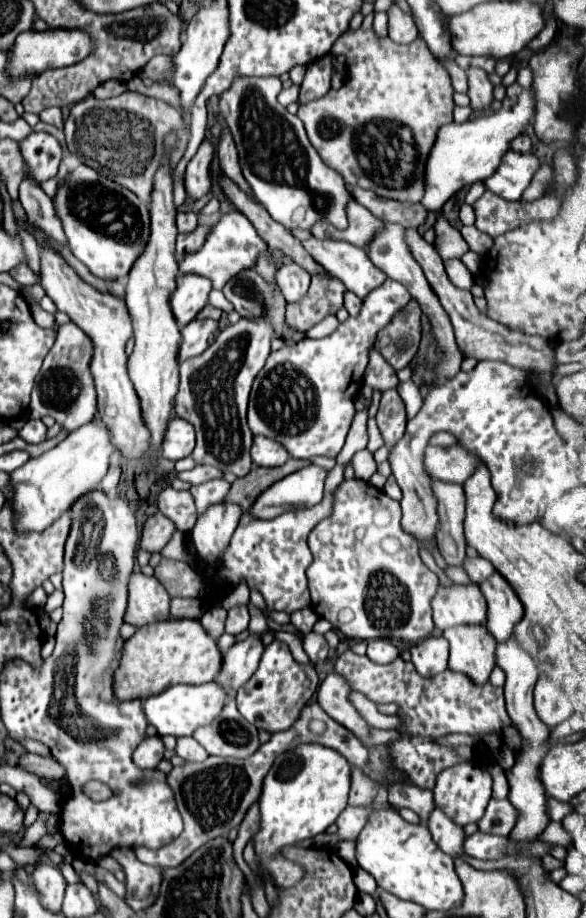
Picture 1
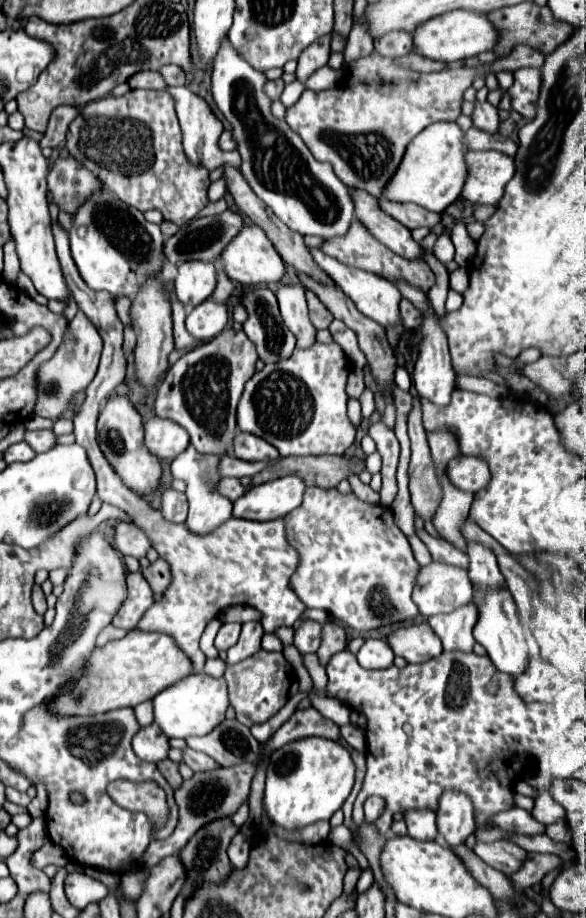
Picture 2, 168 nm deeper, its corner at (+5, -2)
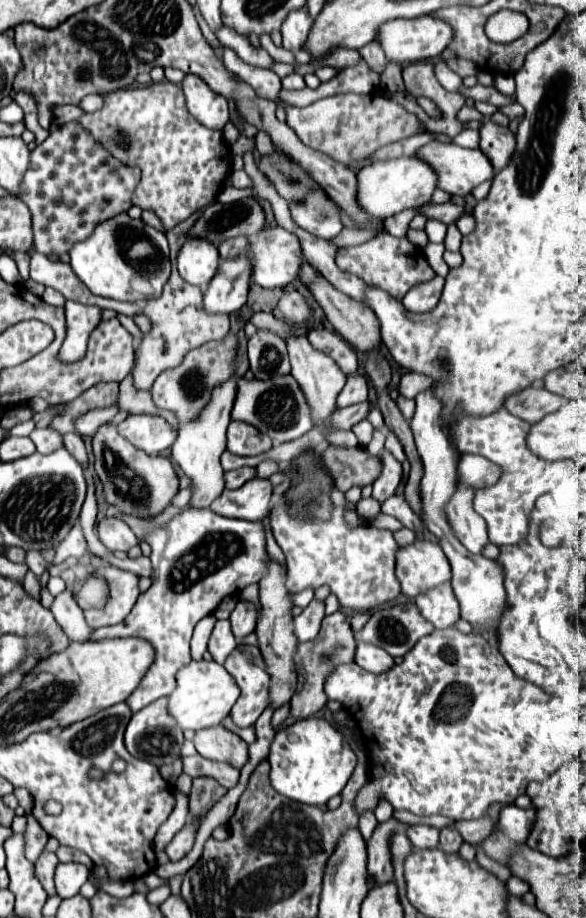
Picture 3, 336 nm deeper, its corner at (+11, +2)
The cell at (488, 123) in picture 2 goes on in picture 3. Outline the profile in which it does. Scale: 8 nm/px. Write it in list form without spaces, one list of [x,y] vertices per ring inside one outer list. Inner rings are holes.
[[[484,118],[484,126],[480,128],[480,150],[492,162],[494,172],[500,172],[508,166],[514,150],[516,150],[516,136],[490,118]]]

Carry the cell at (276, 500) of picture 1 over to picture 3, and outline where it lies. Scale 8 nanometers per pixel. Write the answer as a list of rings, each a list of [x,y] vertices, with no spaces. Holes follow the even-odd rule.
[[[252,478],[238,490],[224,490],[210,504],[210,510],[226,518],[260,522],[270,508],[270,496],[272,496],[270,480]]]

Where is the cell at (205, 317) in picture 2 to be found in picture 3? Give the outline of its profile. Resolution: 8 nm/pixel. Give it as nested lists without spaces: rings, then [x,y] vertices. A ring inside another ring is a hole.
[[[240,254],[228,258],[220,264],[220,270],[210,280],[204,294],[204,308],[208,312],[232,314],[246,304],[250,278],[252,278],[252,258],[250,254]]]

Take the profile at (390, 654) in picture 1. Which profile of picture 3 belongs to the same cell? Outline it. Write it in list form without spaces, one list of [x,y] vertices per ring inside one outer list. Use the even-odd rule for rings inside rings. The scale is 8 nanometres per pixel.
[[[358,644],[356,664],[368,672],[386,672],[394,666],[394,658],[390,654],[386,654],[386,650],[382,650],[380,646]]]

